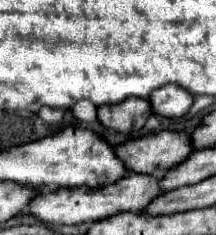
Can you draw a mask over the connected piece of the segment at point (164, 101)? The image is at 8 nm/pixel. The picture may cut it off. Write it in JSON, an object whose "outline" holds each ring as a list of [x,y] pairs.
{"outline":[[[165,85],[151,93],[149,103],[151,109],[163,117],[183,117],[191,107],[193,97],[179,85]]]}

